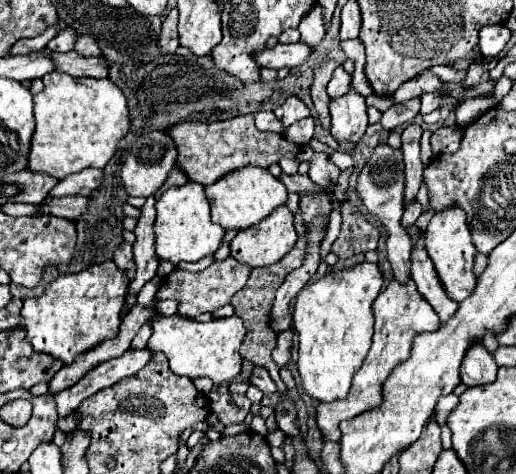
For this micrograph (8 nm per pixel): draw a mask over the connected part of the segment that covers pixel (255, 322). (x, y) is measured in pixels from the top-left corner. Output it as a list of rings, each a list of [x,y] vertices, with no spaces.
[[[303,233],[303,235],[299,237],[299,241],[295,243],[295,247],[293,247],[279,263],[269,265],[269,267],[251,269],[251,275],[249,275],[247,285],[245,285],[243,289],[239,289],[239,293],[235,293],[233,299],[231,299],[231,305],[235,307],[235,315],[243,319],[245,329],[247,329],[247,335],[245,335],[245,341],[243,341],[239,353],[243,355],[243,359],[247,359],[247,361],[251,361],[251,363],[255,363],[255,365],[265,367],[265,369],[271,373],[273,381],[277,383],[277,389],[279,389],[281,395],[287,393],[287,387],[285,387],[285,383],[283,383],[281,377],[279,377],[279,369],[281,369],[281,367],[279,367],[279,365],[273,365],[273,361],[271,361],[271,351],[273,351],[275,339],[277,339],[277,333],[275,333],[273,327],[271,327],[271,307],[273,307],[273,299],[275,299],[277,287],[281,287],[281,283],[285,281],[285,277],[287,277],[293,269],[297,269],[297,267],[303,265],[305,255],[307,255],[307,233]]]

